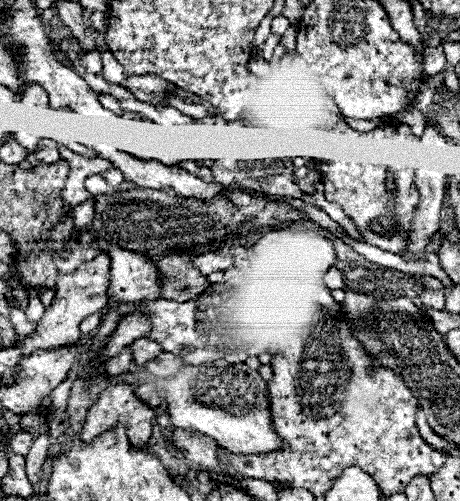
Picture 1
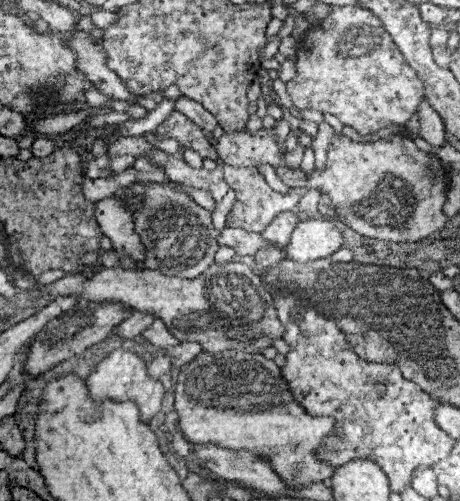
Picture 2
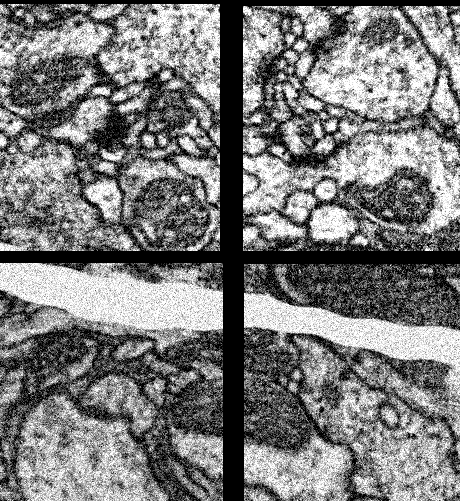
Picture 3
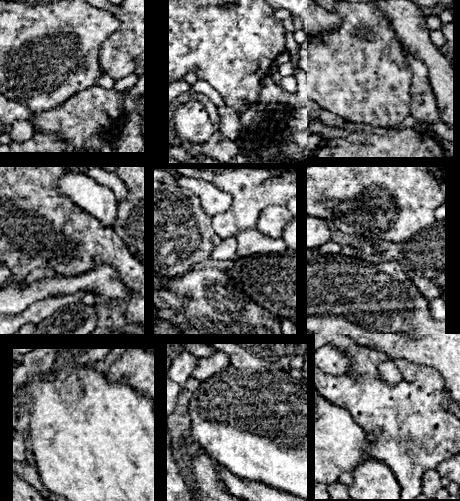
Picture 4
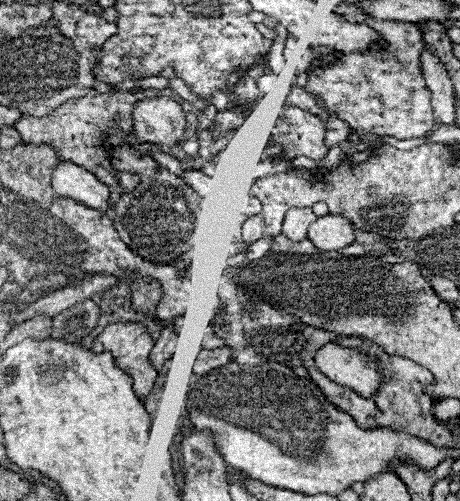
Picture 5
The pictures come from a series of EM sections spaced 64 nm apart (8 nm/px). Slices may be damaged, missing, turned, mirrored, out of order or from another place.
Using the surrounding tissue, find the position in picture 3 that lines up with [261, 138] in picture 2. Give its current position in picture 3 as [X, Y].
[277, 129]

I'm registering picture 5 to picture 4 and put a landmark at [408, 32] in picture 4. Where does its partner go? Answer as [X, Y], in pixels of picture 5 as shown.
[432, 49]

